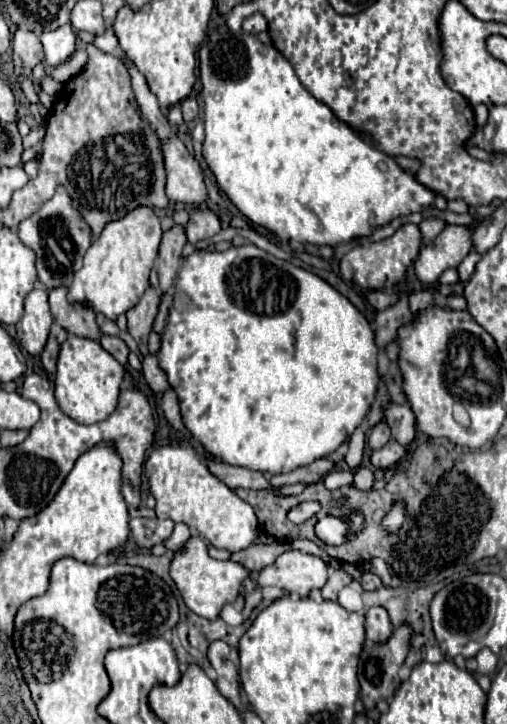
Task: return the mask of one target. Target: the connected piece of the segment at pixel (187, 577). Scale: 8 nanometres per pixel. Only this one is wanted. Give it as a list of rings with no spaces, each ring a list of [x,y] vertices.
[[[198,534],[190,536],[188,542],[184,544],[184,548],[174,552],[174,558],[170,562],[170,578],[174,580],[176,588],[180,590],[182,598],[184,598],[184,604],[194,614],[198,614],[202,618],[208,618],[208,620],[218,618],[222,606],[226,602],[232,602],[238,596],[238,592],[242,588],[242,582],[248,576],[250,576],[250,572],[244,566],[240,566],[240,564],[236,564],[232,560],[220,562],[220,560],[210,558],[208,546]]]

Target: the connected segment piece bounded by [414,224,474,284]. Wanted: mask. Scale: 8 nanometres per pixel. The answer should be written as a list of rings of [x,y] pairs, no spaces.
[[[446,224],[436,240],[420,250],[414,264],[418,280],[424,284],[434,284],[446,268],[456,268],[472,250],[472,234],[472,226]]]

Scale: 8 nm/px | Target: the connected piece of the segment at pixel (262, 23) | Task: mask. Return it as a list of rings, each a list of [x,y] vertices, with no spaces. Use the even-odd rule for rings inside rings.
[[[252,14],[244,20],[244,32],[248,34],[260,34],[266,30],[266,20],[262,14]]]

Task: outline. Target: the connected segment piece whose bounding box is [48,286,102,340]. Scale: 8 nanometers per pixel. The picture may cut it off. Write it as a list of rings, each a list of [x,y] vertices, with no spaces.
[[[58,286],[56,290],[50,290],[48,296],[50,296],[52,316],[62,328],[66,328],[72,334],[92,338],[92,340],[98,340],[102,336],[94,320],[94,310],[88,304],[70,302],[66,286]]]

